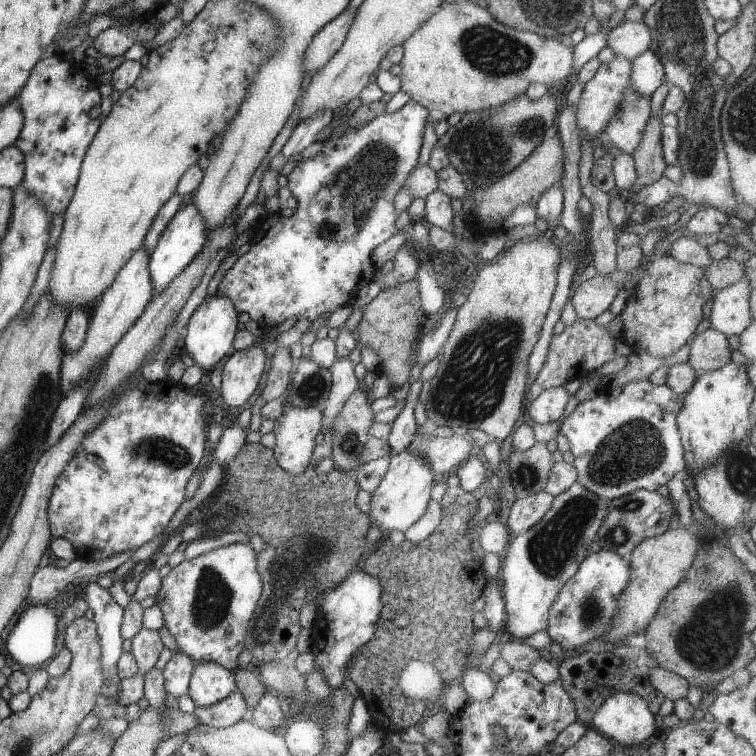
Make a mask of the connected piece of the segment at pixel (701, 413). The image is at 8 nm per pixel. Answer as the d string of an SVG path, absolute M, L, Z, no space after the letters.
M729 360L724 366L699 372L681 395L676 426L684 451L685 470L691 476L701 467L718 460L718 455L733 442L748 438L753 426L748 418L748 409L755 390L748 380L746 367Z

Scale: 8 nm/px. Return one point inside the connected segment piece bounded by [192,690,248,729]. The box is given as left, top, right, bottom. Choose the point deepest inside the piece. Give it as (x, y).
(227, 711)

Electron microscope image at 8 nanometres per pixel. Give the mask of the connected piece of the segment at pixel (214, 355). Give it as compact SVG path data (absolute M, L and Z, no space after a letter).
M215 294L208 300L204 300L191 314L185 326L187 336L183 354L186 354L193 361L193 365L202 372L209 373L229 351L235 332L240 327L237 318L238 314L235 313L232 303L227 298L217 297Z

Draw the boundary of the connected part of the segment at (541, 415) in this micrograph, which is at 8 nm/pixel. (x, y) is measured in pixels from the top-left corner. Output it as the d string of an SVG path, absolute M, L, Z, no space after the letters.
M563 386L549 388L527 404L527 416L533 423L553 424L559 421L569 398Z

